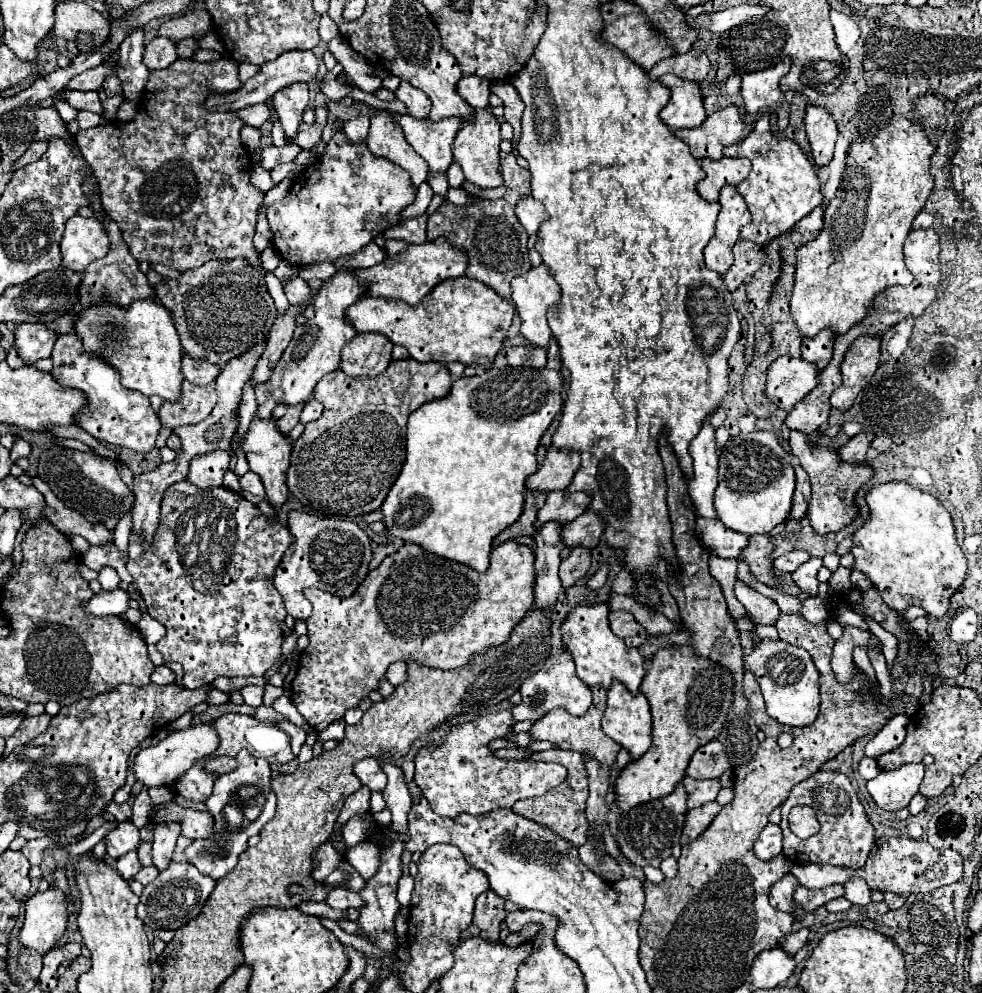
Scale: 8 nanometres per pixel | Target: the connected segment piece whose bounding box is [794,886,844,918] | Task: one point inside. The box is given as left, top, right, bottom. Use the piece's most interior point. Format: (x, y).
(808, 900)

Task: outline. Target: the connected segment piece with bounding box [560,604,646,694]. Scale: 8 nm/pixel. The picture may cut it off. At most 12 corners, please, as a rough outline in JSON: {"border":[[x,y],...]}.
{"border":[[574,606],[560,624],[586,686],[638,694],[638,648],[612,634],[608,606]]}

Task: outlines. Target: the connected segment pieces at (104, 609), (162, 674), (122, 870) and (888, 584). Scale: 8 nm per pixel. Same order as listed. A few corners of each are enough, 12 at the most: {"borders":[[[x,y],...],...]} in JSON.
{"borders":[[[120,588],[102,590],[82,604],[92,616],[126,612],[130,596]],[[166,664],[152,672],[154,684],[172,684],[176,680]],[[136,850],[116,860],[116,870],[128,882],[140,872],[142,864]],[[870,488],[852,570],[892,610],[944,616],[966,576],[948,510]]]}

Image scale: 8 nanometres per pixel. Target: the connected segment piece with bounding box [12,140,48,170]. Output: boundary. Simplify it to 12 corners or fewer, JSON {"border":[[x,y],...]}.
{"border":[[32,142],[30,148],[12,164],[12,170],[38,160],[48,142]]}

